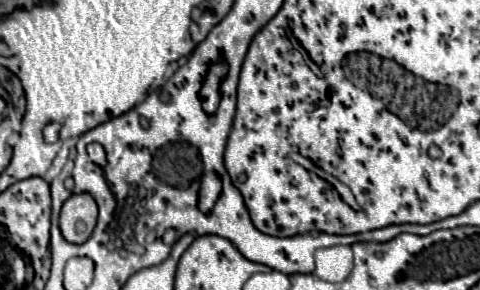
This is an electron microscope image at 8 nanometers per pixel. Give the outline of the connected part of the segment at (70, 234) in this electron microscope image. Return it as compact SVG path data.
M73 194L61 208L59 228L67 242L83 244L97 224L97 204L89 194Z

